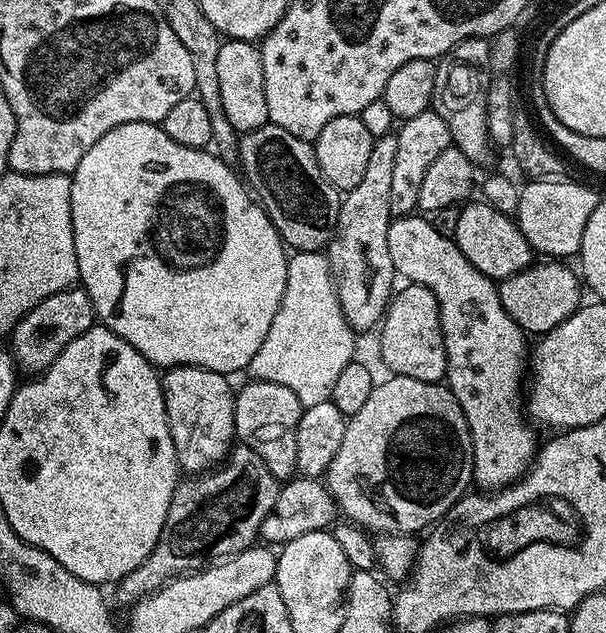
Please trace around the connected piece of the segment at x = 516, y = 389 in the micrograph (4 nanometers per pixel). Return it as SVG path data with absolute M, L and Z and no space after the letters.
M411 214L391 219L388 226L388 255L392 257L395 273L403 281L428 286L428 290L436 294L446 347L445 383L456 402L460 402L464 418L470 427L474 459L473 483L479 484L482 487L479 489L482 490L506 488L525 476L540 447L540 440L534 437L534 432L530 429L531 421L524 411L524 381L528 376L527 333L510 317L508 310L504 310L498 284L490 277L480 274L480 270L476 270L476 266L472 266L472 262L464 258L453 239L440 234L440 230L436 230L436 226L432 226L425 215Z

